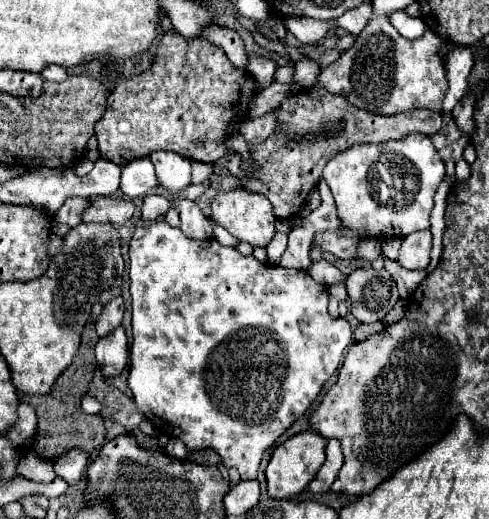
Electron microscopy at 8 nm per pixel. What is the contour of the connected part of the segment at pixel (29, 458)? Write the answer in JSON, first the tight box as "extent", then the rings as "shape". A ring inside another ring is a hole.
{"extent":[18,454,56,484],"shape":[[[26,454],[26,456],[20,458],[18,474],[24,476],[24,478],[28,478],[28,480],[42,482],[42,484],[48,484],[48,482],[52,482],[56,478],[56,472],[54,472],[52,464],[36,458],[34,454]]]}

